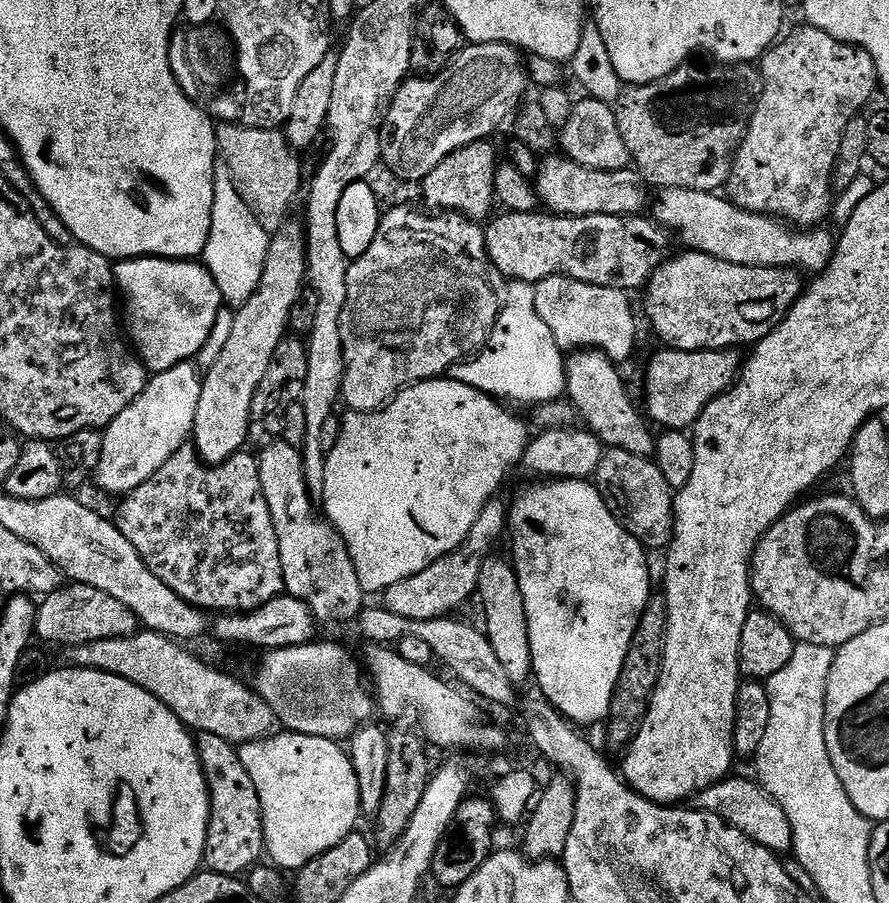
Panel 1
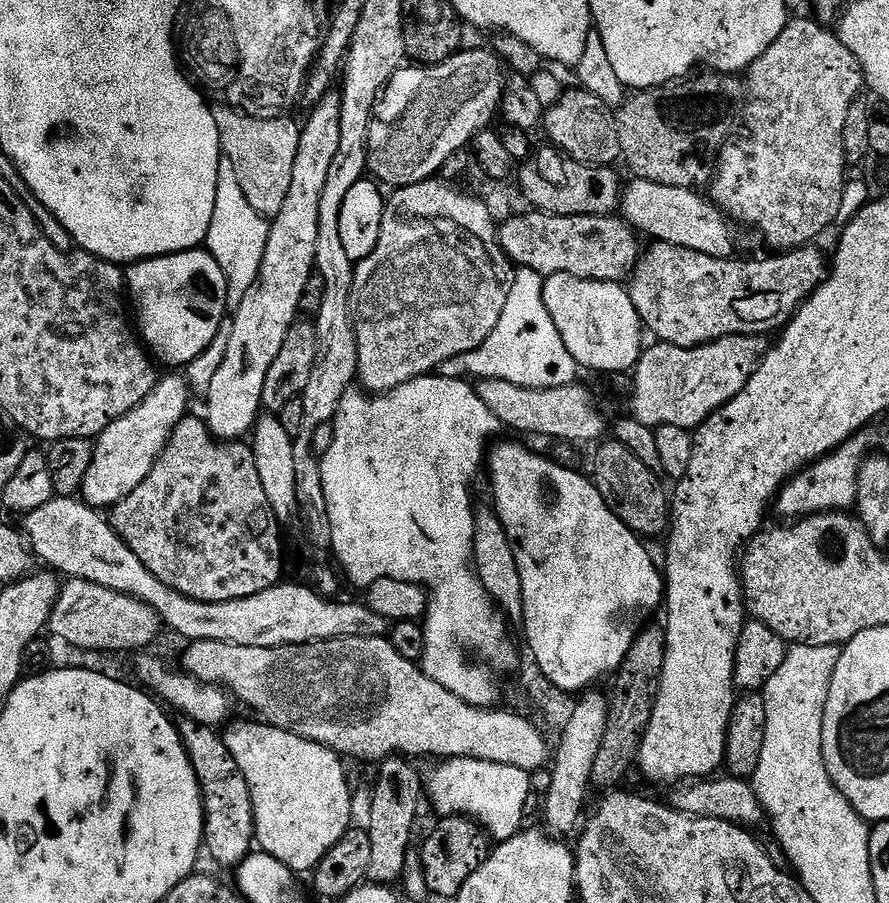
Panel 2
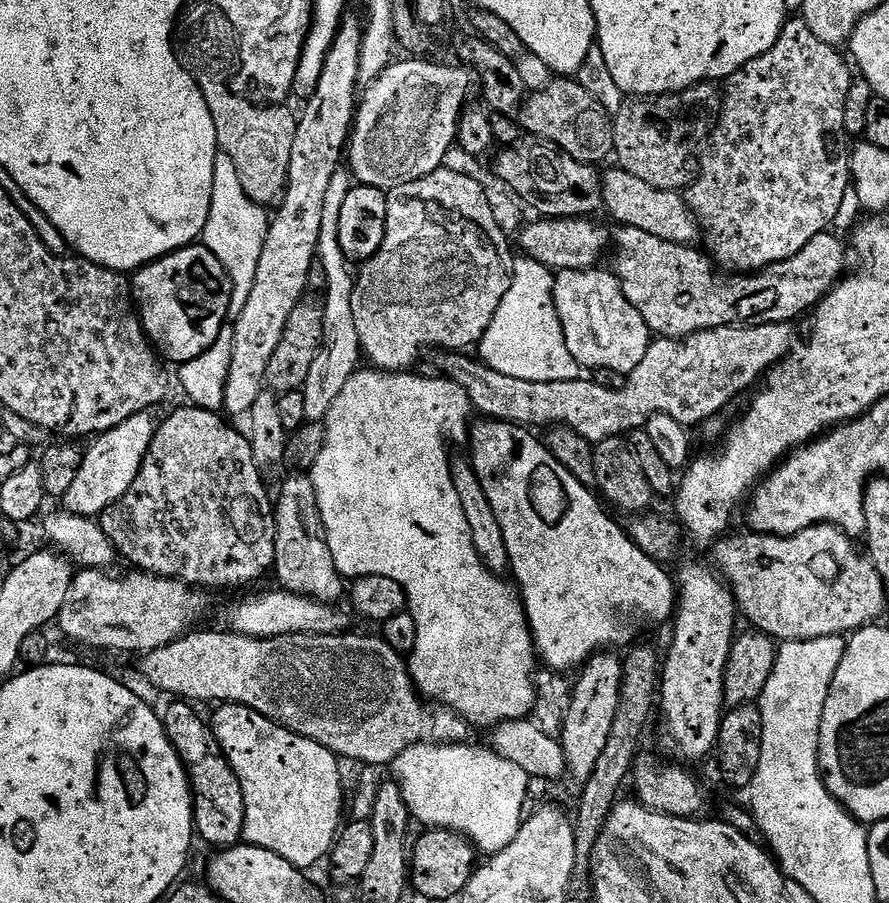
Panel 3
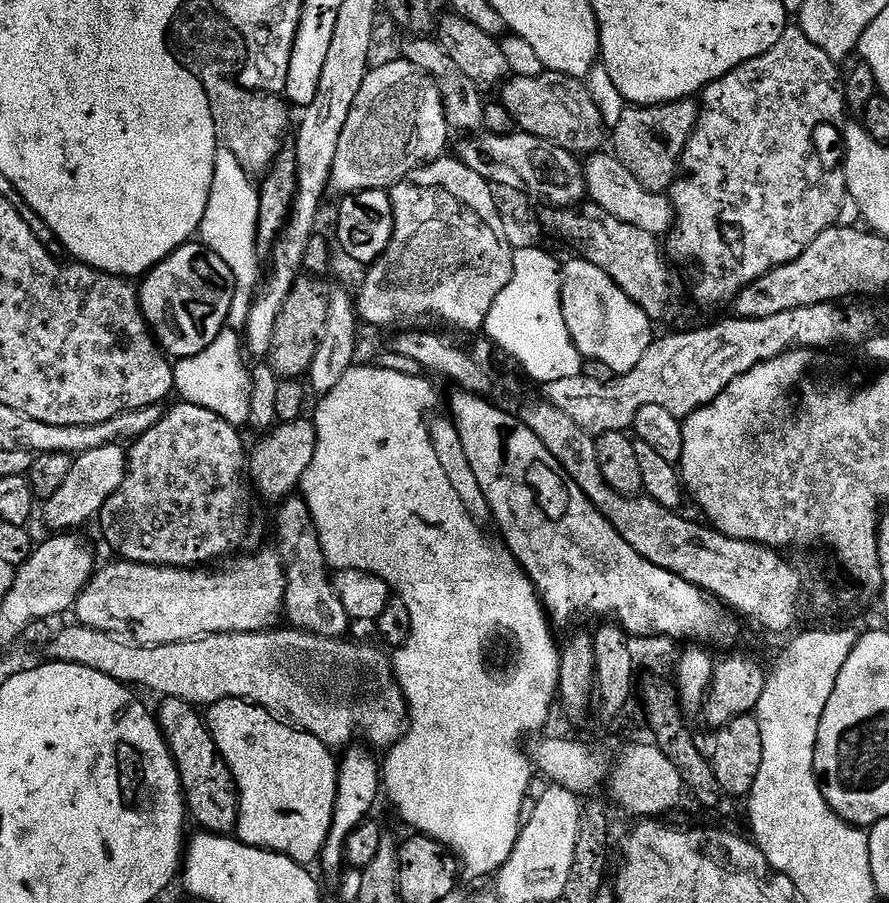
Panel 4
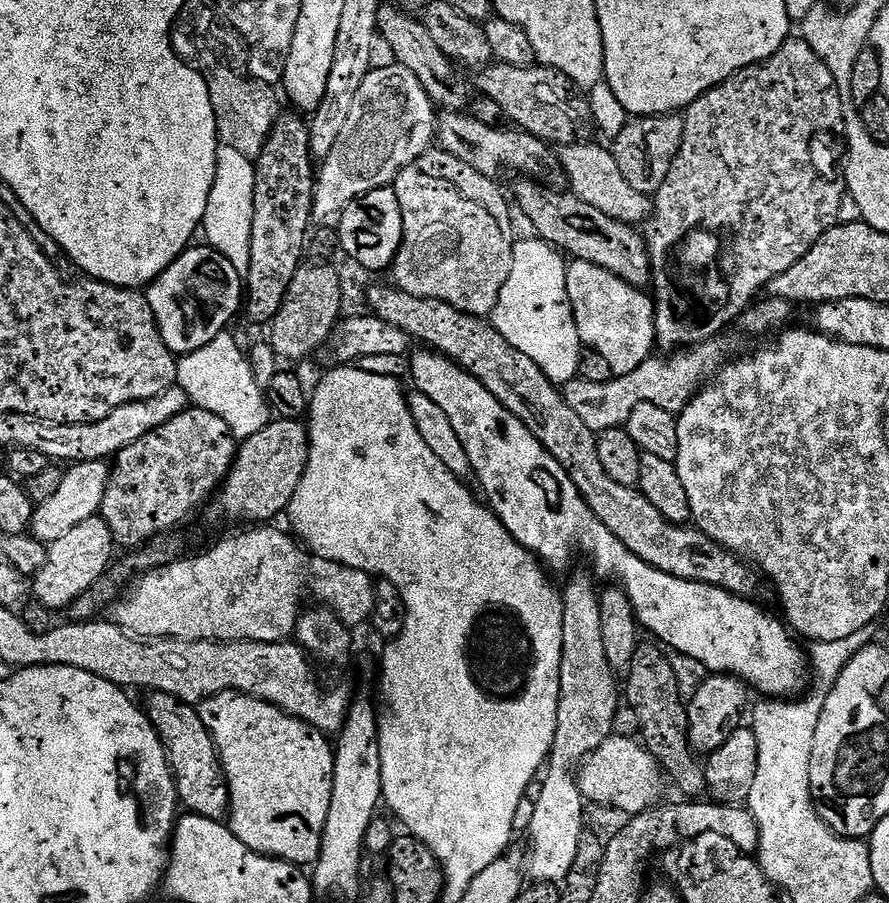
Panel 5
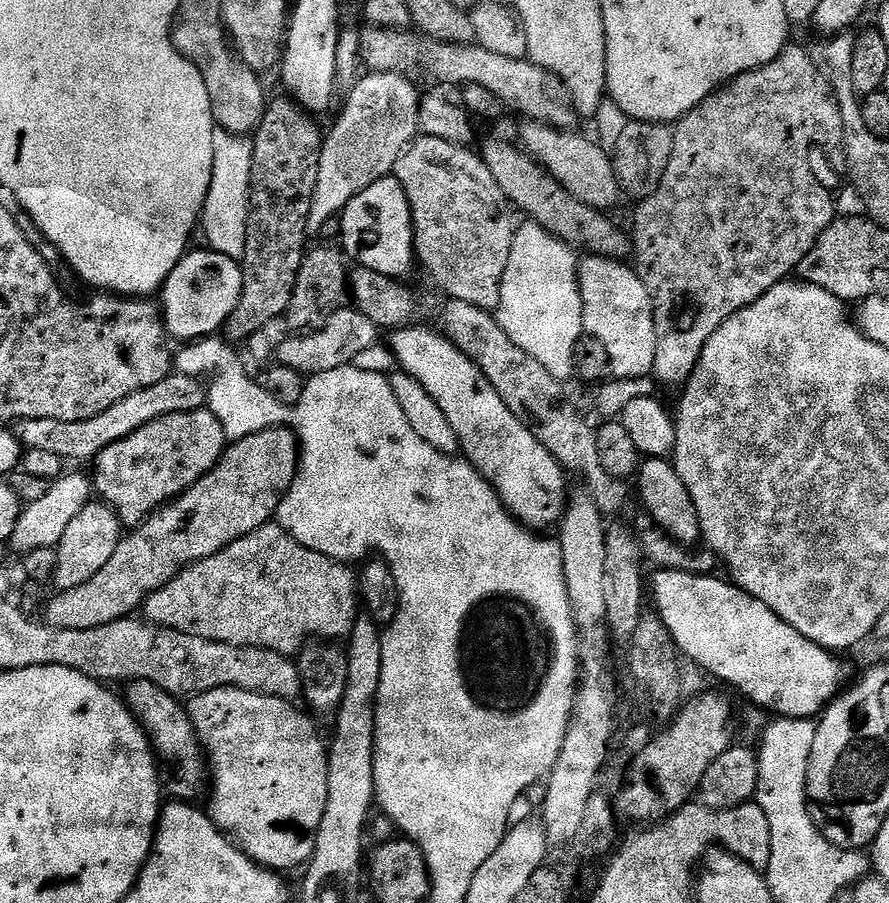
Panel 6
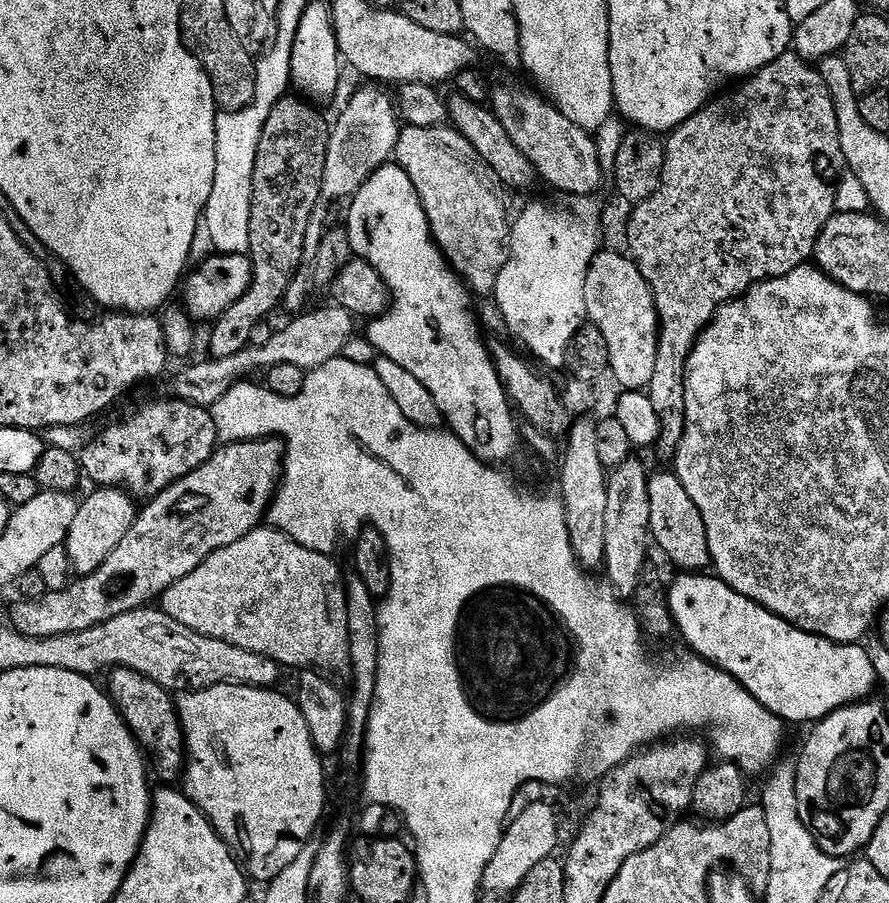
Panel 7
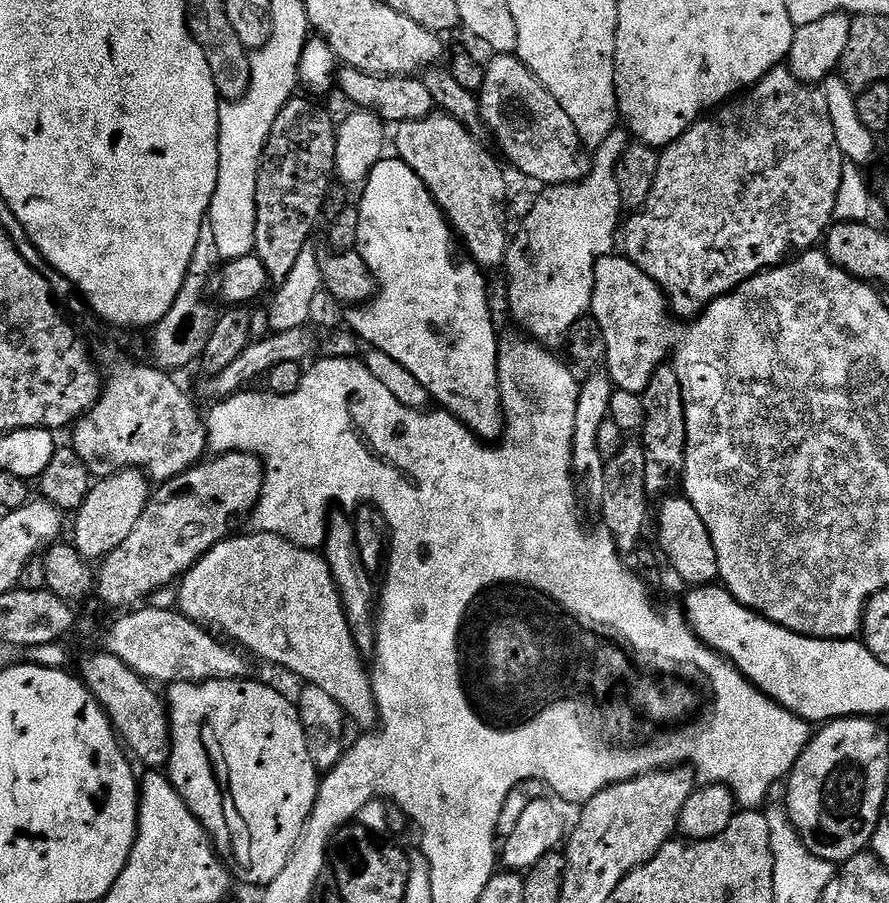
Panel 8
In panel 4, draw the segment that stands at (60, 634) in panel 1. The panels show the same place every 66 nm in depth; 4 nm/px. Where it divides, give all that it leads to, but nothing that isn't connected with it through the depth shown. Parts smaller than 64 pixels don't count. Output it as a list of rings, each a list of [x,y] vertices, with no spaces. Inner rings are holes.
[[[257,550],[244,554],[229,559],[223,566],[154,568],[151,564],[116,562],[113,568],[101,567],[76,599],[75,623],[98,632],[111,632],[114,636],[127,638],[149,648],[187,640],[203,640],[218,632],[266,632],[275,629],[281,623],[279,620],[282,620],[287,586],[284,562],[280,559],[279,551],[268,551]]]

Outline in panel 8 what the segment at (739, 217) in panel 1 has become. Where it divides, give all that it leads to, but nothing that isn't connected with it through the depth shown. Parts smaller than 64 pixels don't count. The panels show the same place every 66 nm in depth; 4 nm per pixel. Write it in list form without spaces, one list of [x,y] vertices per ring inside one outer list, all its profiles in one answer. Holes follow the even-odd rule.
[[[496,54],[492,61],[484,64],[484,78],[480,82],[478,99],[480,102],[480,117],[484,120],[485,129],[496,139],[498,147],[504,151],[504,156],[524,176],[537,180],[540,186],[554,184],[578,184],[587,178],[590,171],[590,156],[582,150],[582,141],[578,130],[574,130],[574,122],[554,102],[554,94],[538,82],[538,78],[515,54]]]

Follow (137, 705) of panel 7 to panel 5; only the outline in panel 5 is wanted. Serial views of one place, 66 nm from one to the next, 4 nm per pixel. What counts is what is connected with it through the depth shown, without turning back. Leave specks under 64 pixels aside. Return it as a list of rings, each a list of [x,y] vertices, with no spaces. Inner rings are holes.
[[[152,692],[146,711],[148,721],[154,726],[158,738],[164,743],[168,754],[168,765],[176,780],[176,799],[184,804],[193,816],[223,821],[228,814],[228,781],[220,766],[220,755],[216,749],[206,722],[202,722],[199,711],[184,700],[174,698],[174,694]]]

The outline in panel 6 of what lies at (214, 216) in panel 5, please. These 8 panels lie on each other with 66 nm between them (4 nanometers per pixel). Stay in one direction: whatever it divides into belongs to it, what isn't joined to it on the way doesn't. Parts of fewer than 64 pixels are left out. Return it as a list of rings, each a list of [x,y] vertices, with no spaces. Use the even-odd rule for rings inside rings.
[[[218,130],[214,134],[214,166],[212,181],[206,194],[202,213],[202,232],[208,239],[207,247],[226,254],[231,260],[240,260],[246,250],[248,225],[248,195],[252,169],[252,141],[247,135]]]

